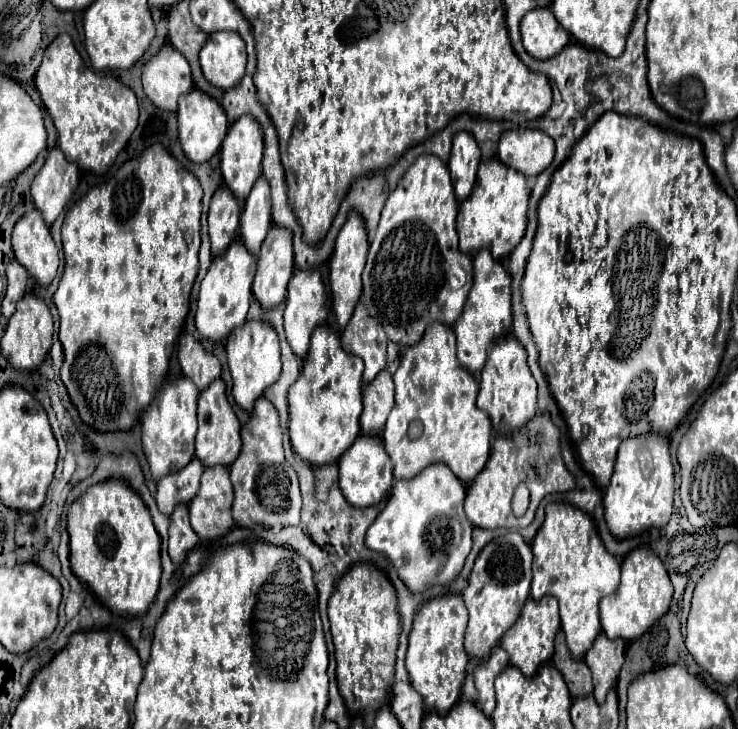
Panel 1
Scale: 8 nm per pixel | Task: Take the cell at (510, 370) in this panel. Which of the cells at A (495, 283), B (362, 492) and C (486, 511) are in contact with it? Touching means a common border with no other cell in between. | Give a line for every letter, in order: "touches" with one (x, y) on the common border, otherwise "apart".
A: touches (488, 348)
B: apart
C: touches (515, 429)

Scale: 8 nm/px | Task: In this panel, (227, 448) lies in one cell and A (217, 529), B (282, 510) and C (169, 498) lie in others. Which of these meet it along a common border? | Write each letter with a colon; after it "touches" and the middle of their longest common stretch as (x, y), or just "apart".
A: touches (217, 464)
B: touches (240, 448)
C: touches (200, 461)

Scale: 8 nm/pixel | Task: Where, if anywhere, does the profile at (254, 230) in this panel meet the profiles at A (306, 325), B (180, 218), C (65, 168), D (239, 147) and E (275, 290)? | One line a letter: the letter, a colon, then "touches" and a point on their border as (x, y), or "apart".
A: apart
B: apart
C: apart
D: touches (251, 189)
E: touches (263, 239)

